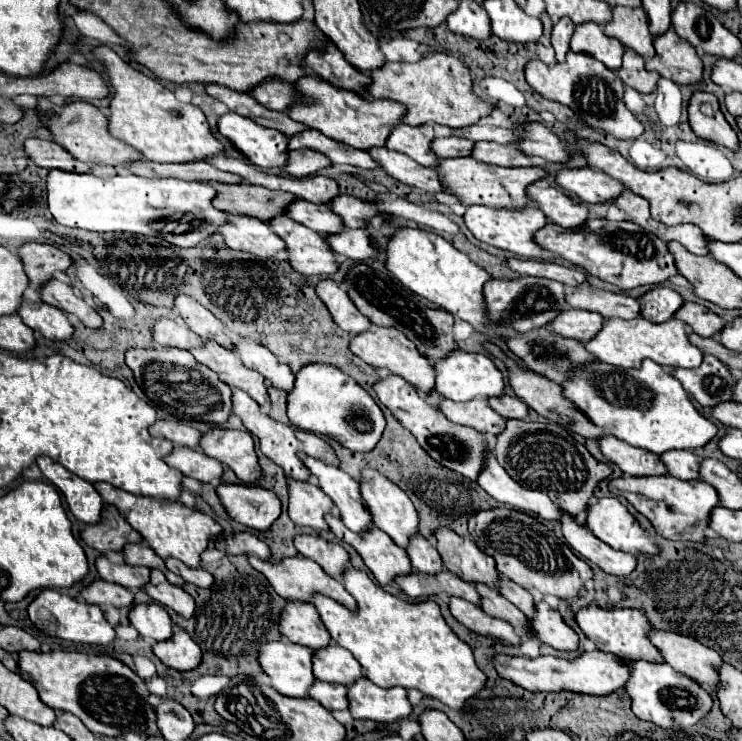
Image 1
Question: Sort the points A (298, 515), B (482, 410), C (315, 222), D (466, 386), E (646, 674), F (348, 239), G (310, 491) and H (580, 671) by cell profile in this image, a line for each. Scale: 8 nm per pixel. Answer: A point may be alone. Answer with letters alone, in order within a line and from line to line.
A G
B
C
D
E
F
H

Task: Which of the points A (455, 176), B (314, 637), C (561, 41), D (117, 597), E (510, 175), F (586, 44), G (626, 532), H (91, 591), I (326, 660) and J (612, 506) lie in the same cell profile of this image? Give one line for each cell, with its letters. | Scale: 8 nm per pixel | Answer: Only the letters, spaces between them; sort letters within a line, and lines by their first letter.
A E
B
C
D H
F
G J
I

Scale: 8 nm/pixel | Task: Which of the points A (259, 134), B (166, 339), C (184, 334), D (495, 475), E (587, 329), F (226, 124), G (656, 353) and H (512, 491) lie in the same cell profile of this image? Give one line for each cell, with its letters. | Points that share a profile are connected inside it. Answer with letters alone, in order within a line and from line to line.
A F
B C
D H
E
G

